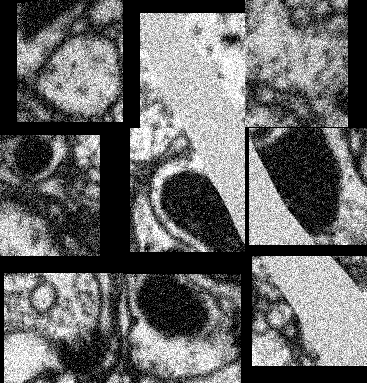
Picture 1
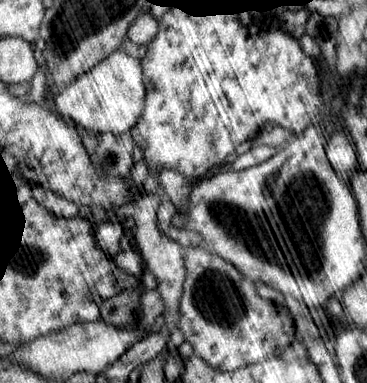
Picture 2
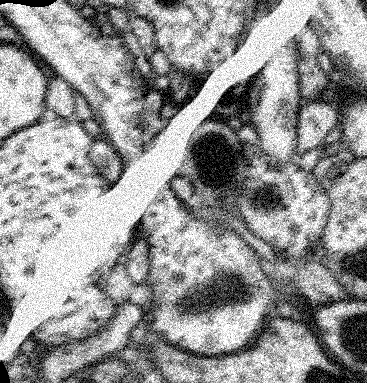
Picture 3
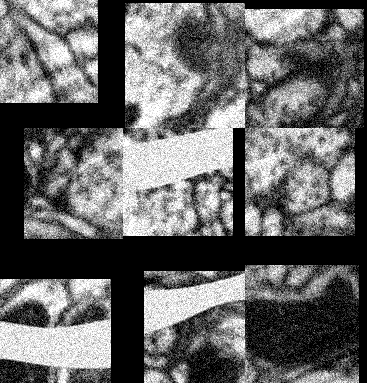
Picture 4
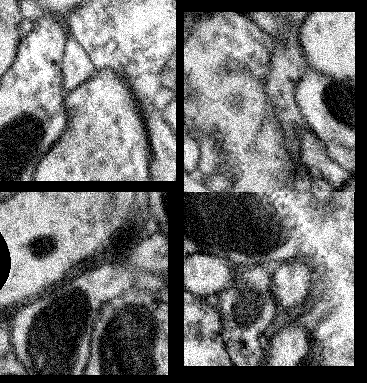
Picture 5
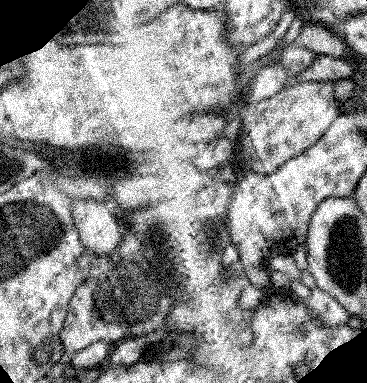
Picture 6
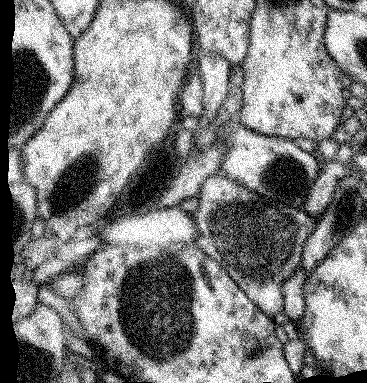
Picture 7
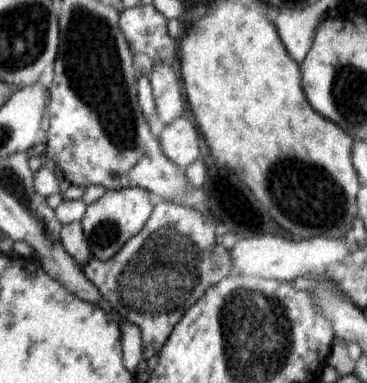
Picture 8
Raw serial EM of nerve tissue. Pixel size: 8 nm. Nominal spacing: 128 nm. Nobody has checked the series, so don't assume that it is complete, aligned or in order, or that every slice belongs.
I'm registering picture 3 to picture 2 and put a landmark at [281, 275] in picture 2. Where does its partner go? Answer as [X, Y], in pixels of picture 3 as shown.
[258, 270]

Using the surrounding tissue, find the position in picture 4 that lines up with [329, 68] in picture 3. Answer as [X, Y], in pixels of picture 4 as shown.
[198, 364]

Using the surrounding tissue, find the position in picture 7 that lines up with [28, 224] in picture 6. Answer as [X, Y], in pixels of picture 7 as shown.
[151, 288]

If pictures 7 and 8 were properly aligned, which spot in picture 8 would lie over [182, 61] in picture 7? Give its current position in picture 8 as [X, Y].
[197, 101]

